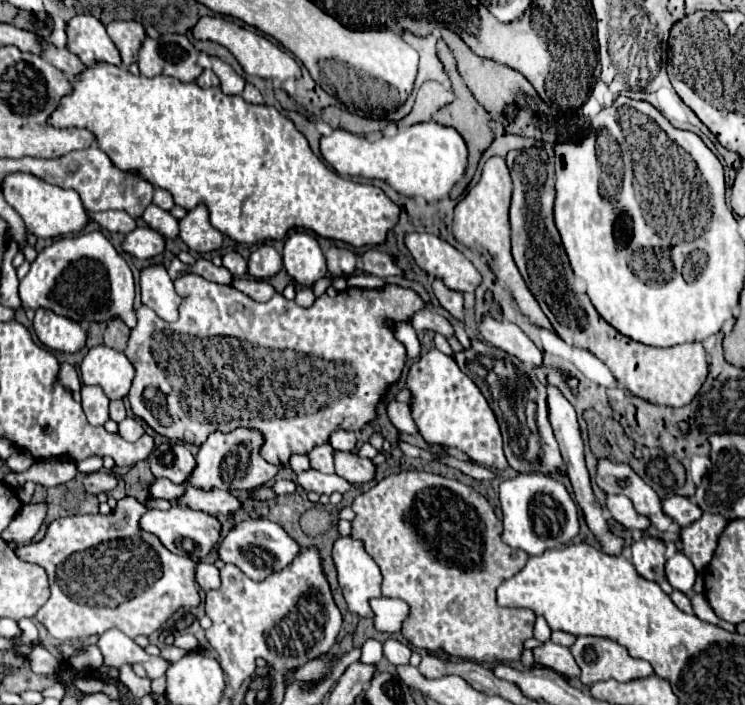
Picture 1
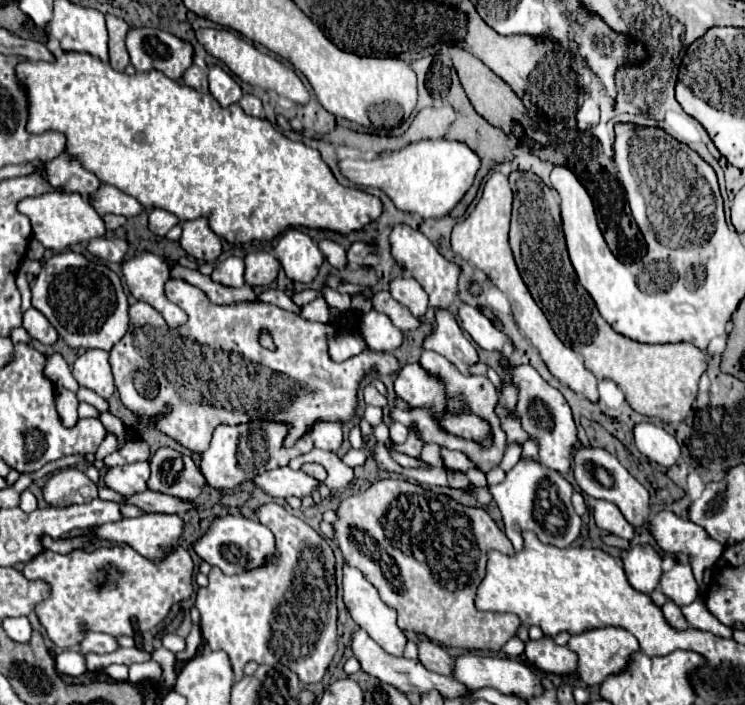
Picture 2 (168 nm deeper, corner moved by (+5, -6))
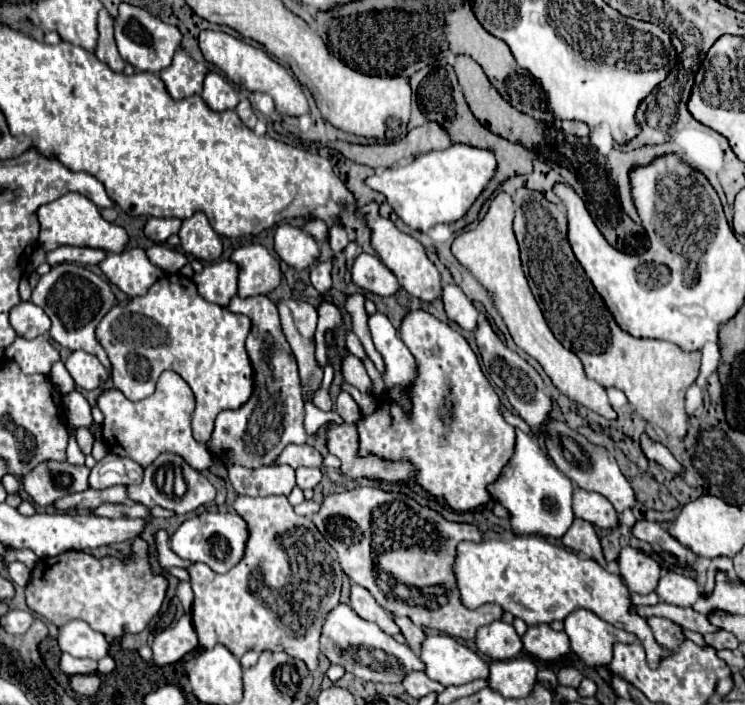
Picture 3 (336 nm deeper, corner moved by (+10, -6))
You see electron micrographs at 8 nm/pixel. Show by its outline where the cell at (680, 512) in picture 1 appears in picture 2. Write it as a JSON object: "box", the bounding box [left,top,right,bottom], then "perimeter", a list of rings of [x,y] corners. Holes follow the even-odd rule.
{"box":[651,510,723,592],"perimeter":[[[661,510],[661,512],[657,512],[657,514],[651,518],[651,534],[653,534],[653,538],[657,540],[657,544],[659,544],[665,552],[671,552],[671,554],[679,554],[679,552],[681,552],[681,554],[685,554],[685,556],[691,560],[695,580],[697,580],[697,584],[699,584],[699,590],[703,592],[703,590],[707,588],[705,582],[703,582],[703,572],[705,572],[707,568],[713,568],[713,566],[715,566],[715,562],[719,560],[719,556],[721,556],[721,552],[723,552],[723,546],[721,546],[717,540],[713,540],[701,526],[697,526],[697,524],[693,524],[691,520],[681,518],[681,516],[677,516],[677,514],[669,512],[669,510]]]}

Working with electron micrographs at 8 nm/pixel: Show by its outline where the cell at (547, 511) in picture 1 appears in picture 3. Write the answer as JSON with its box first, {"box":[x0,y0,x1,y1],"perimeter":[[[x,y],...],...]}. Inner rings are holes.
{"box":[488,428,572,538],"perimeter":[[[516,428],[516,448],[504,466],[498,482],[488,486],[494,500],[510,510],[512,530],[516,534],[542,534],[562,538],[572,526],[572,480],[562,474],[544,454],[540,444]]]}

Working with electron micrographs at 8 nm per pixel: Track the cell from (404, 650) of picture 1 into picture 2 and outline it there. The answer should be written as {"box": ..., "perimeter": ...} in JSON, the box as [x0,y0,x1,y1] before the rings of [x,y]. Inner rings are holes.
{"box":[343,564,405,656],"perimeter":[[[343,564],[343,602],[351,614],[351,618],[391,656],[403,656],[403,648],[405,648],[405,634],[403,630],[397,628],[395,620],[395,610],[391,606],[387,606],[379,594],[377,594],[377,588],[363,576],[361,570],[349,566],[349,564]]]}

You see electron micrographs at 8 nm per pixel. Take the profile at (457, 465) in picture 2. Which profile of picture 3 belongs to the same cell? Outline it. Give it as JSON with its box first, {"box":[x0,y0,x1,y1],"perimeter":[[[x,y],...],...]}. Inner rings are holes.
{"box":[358,310,514,512],"perimeter":[[[408,310],[400,324],[400,338],[416,358],[416,378],[408,388],[410,410],[404,410],[390,392],[382,392],[382,402],[372,414],[360,412],[358,428],[358,456],[378,456],[386,462],[410,462],[416,470],[414,482],[420,484],[430,496],[444,500],[454,512],[468,512],[492,500],[488,484],[498,480],[500,470],[506,466],[514,452],[514,428],[500,412],[500,398],[472,352],[466,338],[440,322],[424,310]]]}

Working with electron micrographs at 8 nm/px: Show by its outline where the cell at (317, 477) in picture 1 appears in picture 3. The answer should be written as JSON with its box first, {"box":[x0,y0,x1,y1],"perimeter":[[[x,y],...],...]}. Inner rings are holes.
{"box":[228,464,296,496],"perimeter":[[[232,464],[228,468],[228,476],[232,488],[244,496],[288,496],[296,486],[294,470],[288,466],[244,468],[240,464]]]}

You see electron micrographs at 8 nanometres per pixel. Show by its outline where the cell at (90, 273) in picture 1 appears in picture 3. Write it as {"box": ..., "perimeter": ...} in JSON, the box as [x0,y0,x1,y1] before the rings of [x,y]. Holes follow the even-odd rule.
{"box":[32,262,116,370],"perimeter":[[[68,262],[58,264],[38,280],[38,286],[32,290],[32,302],[42,306],[44,312],[50,316],[50,320],[52,320],[50,336],[60,346],[70,348],[70,350],[92,352],[100,358],[100,362],[108,370],[112,368],[104,348],[100,348],[100,344],[96,342],[96,336],[94,336],[96,324],[116,304],[116,298],[110,290],[110,284],[104,278],[96,276],[94,272],[86,270],[80,264],[68,264]]]}

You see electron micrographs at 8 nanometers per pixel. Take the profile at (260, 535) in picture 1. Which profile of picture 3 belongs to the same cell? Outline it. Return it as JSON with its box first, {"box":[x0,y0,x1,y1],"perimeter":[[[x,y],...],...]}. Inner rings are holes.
{"box":[170,512,248,572],"perimeter":[[[204,512],[180,524],[180,528],[170,536],[170,550],[184,560],[202,562],[214,572],[228,572],[242,560],[246,538],[248,538],[248,528],[238,514]]]}

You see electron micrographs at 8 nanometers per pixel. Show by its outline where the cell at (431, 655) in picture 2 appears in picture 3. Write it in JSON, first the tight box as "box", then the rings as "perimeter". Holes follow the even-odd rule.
{"box":[392,616,424,650],"perimeter":[[[392,616],[394,620],[396,620],[396,624],[400,626],[400,630],[402,630],[402,634],[404,634],[404,638],[406,638],[406,642],[408,642],[408,646],[412,648],[412,650],[416,650],[416,644],[420,644],[420,640],[424,640],[424,630],[420,628],[420,626],[416,626],[408,616]]]}

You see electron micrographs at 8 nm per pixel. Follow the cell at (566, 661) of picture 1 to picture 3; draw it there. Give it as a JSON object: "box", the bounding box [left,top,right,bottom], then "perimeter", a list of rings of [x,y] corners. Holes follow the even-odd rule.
{"box":[522,624,570,662],"perimeter":[[[548,624],[530,626],[522,636],[524,650],[534,658],[552,662],[570,652],[570,640],[564,632],[552,630]]]}

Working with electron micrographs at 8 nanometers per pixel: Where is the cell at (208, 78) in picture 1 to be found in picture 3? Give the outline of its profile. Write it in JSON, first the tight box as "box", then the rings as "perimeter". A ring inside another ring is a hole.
{"box":[160,50,206,100],"perimeter":[[[178,50],[172,58],[172,64],[160,72],[162,82],[174,100],[184,100],[188,96],[200,94],[204,76],[206,72],[202,66],[198,66],[196,60],[184,50]]]}

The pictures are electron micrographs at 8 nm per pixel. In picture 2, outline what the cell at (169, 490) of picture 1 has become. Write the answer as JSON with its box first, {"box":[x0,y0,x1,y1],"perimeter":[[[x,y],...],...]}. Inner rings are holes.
{"box":[105,462,149,496],"perimeter":[[[149,462],[115,466],[115,468],[109,468],[105,474],[105,484],[123,496],[145,492],[147,480],[149,480]]]}

